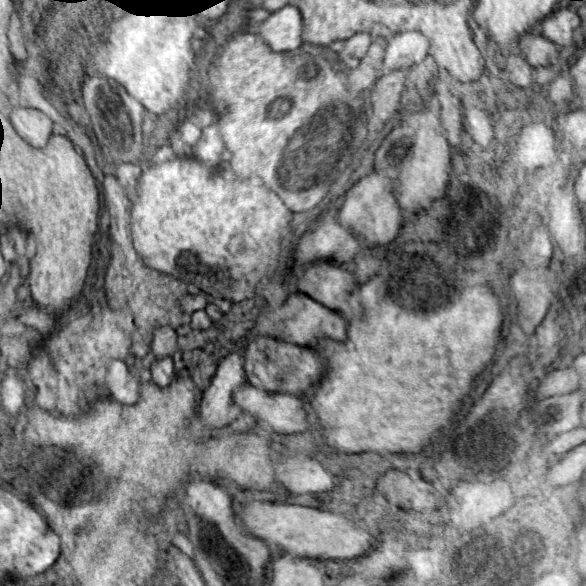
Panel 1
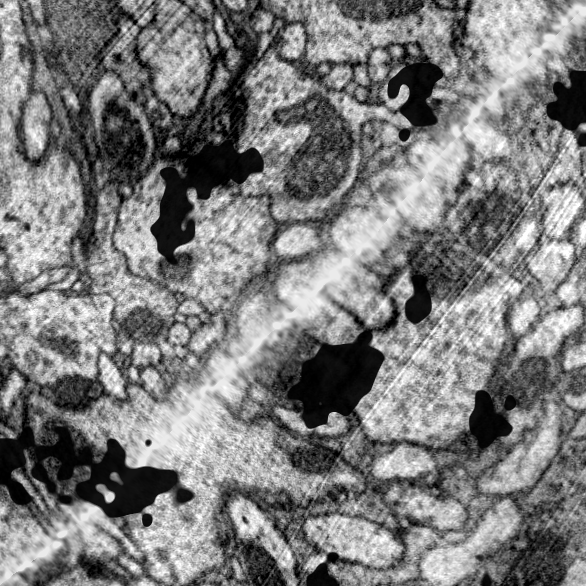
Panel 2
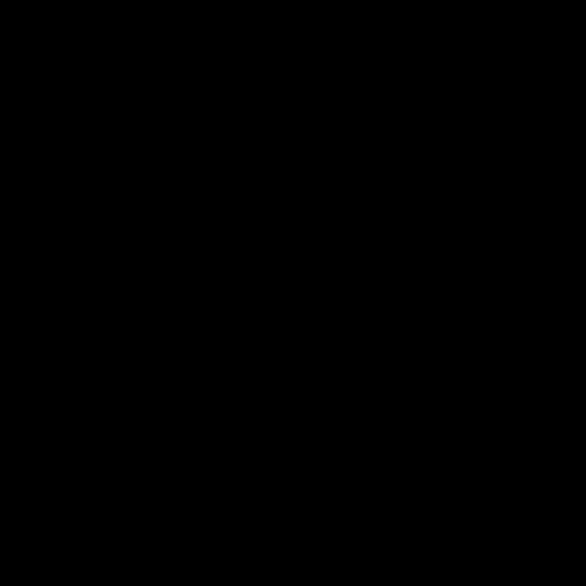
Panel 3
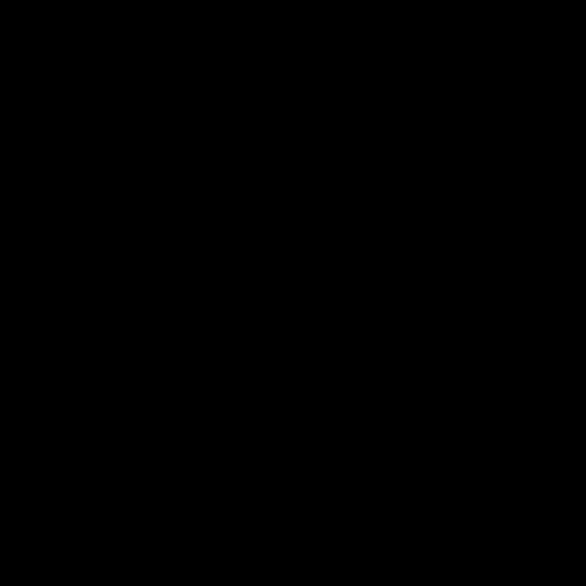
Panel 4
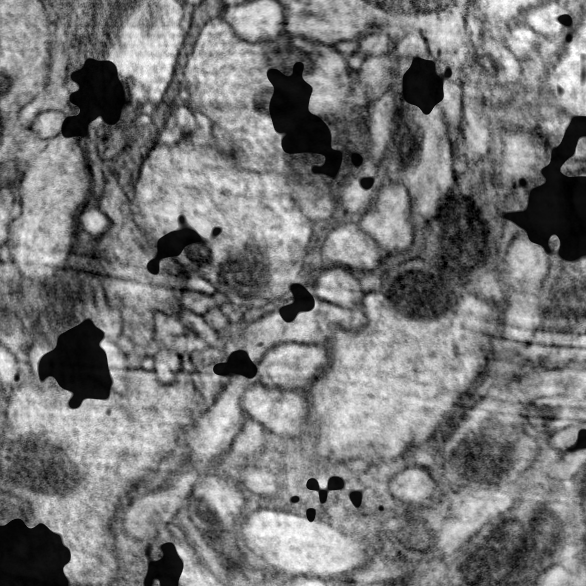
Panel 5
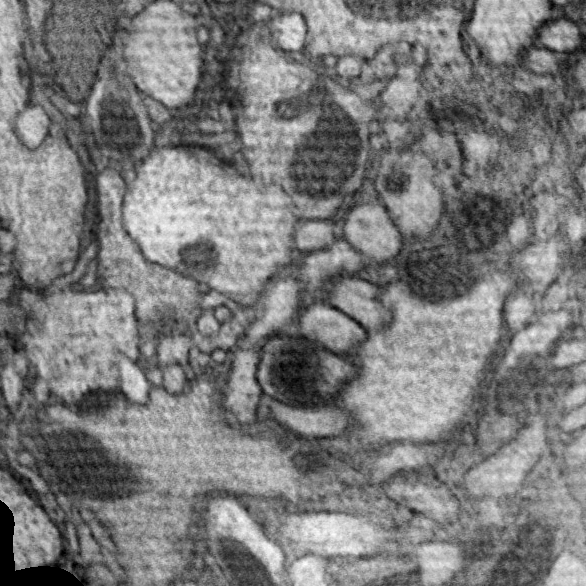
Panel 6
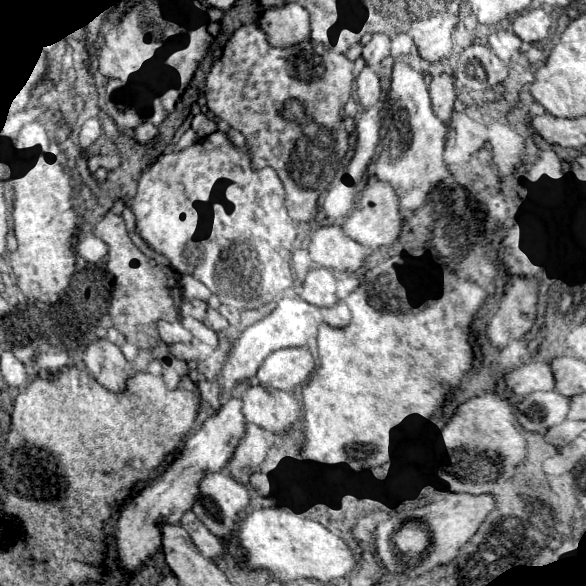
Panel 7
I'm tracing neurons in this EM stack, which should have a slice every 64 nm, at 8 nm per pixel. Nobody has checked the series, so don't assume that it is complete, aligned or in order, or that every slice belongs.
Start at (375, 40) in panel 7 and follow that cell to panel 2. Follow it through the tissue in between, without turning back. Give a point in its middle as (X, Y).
(340, 75)

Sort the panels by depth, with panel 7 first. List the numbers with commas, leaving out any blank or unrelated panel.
7, 5, 1, 6, 2

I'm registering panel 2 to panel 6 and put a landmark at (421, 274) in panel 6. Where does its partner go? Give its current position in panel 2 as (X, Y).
(424, 268)

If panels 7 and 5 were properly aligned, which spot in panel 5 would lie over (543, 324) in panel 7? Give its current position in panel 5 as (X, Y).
(542, 340)

